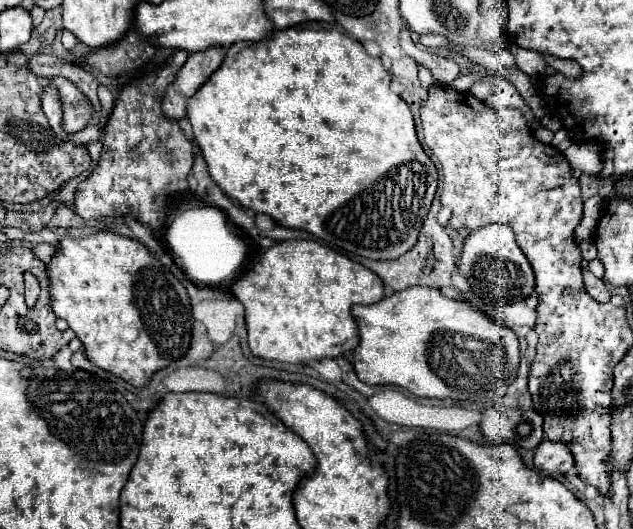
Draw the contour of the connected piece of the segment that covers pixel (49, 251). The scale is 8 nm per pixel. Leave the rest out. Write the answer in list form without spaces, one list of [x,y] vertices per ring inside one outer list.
[[[34,244],[32,252],[36,254],[36,258],[40,258],[46,264],[52,258],[52,254],[56,252],[56,248],[52,244]]]

